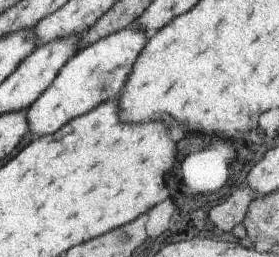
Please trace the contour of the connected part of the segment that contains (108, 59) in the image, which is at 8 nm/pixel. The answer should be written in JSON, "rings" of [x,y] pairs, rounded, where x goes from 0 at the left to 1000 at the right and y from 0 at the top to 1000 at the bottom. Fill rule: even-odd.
{"rings":[[[480,97],[455,101],[348,156],[247,226],[211,265],[168,346],[93,416],[97,502],[118,541],[197,518],[247,467],[308,444],[344,409],[419,389],[473,245],[527,144],[527,125],[484,109]]]}

